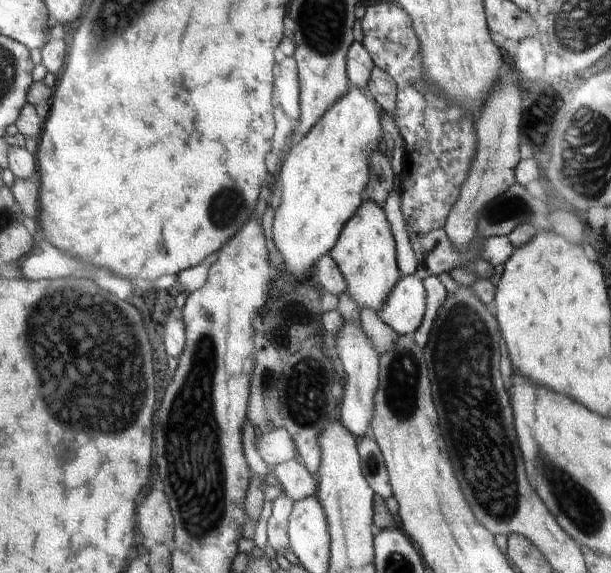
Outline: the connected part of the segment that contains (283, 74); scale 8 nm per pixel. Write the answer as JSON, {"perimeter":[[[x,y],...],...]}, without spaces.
{"perimeter":[[[288,56],[278,67],[278,80],[277,80],[277,92],[281,108],[283,110],[290,111],[294,117],[298,117],[298,105],[299,102],[299,80],[298,80],[298,68],[296,60],[292,56]]]}

